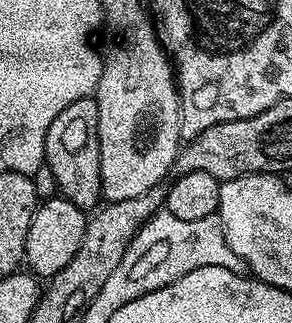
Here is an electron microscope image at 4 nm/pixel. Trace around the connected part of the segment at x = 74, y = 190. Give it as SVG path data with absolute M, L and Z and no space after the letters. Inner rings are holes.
M93 97L79 99L55 115L45 140L45 164L55 175L58 194L75 203L75 207L93 211L102 204L99 107Z

